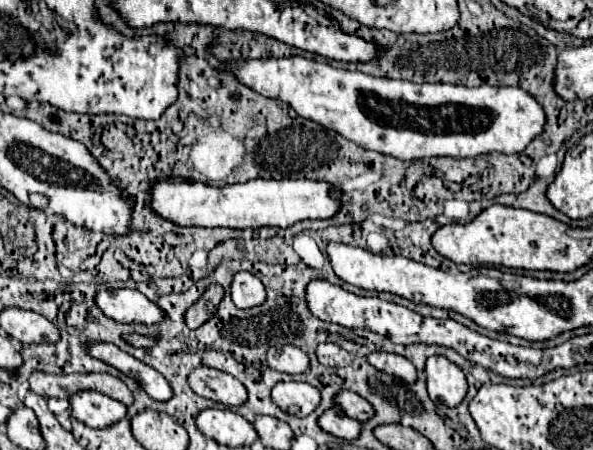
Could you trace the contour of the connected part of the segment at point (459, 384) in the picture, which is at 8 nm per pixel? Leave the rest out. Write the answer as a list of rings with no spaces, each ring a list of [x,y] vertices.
[[[433,355],[425,363],[427,391],[433,401],[439,401],[447,407],[455,407],[467,395],[465,373],[451,363],[447,357]]]

